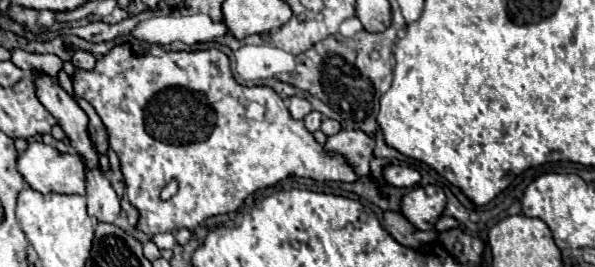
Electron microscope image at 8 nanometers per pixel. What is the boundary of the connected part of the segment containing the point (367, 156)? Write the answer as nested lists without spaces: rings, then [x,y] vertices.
[[[342,129],[340,133],[328,137],[328,141],[326,141],[326,145],[324,145],[324,151],[326,151],[326,153],[338,153],[338,155],[342,155],[342,157],[350,163],[350,167],[354,167],[354,173],[356,173],[356,175],[360,175],[360,177],[371,177],[371,179],[380,184],[380,182],[374,179],[370,173],[372,149],[374,149],[374,139],[368,137],[366,133],[354,131],[354,129]]]

